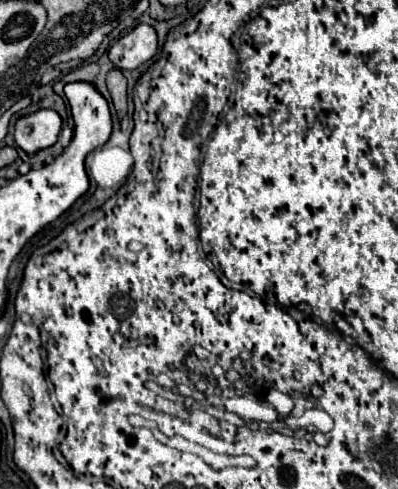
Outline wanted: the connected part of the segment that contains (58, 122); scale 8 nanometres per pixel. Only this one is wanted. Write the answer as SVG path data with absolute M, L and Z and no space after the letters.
M38 110L30 116L22 116L16 122L16 144L28 154L34 156L56 144L58 132L62 128L62 118L54 110Z

